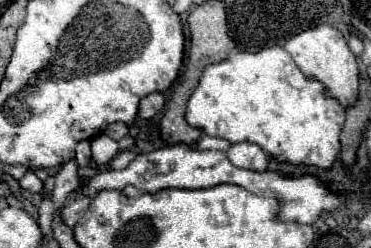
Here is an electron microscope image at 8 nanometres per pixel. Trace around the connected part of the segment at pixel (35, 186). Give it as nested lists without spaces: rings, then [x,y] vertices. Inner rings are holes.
[[[33,170],[27,172],[27,174],[19,180],[19,184],[21,184],[23,190],[29,190],[29,192],[33,192],[33,194],[39,194],[39,192],[43,190],[43,182],[37,178],[37,174],[35,174]]]

